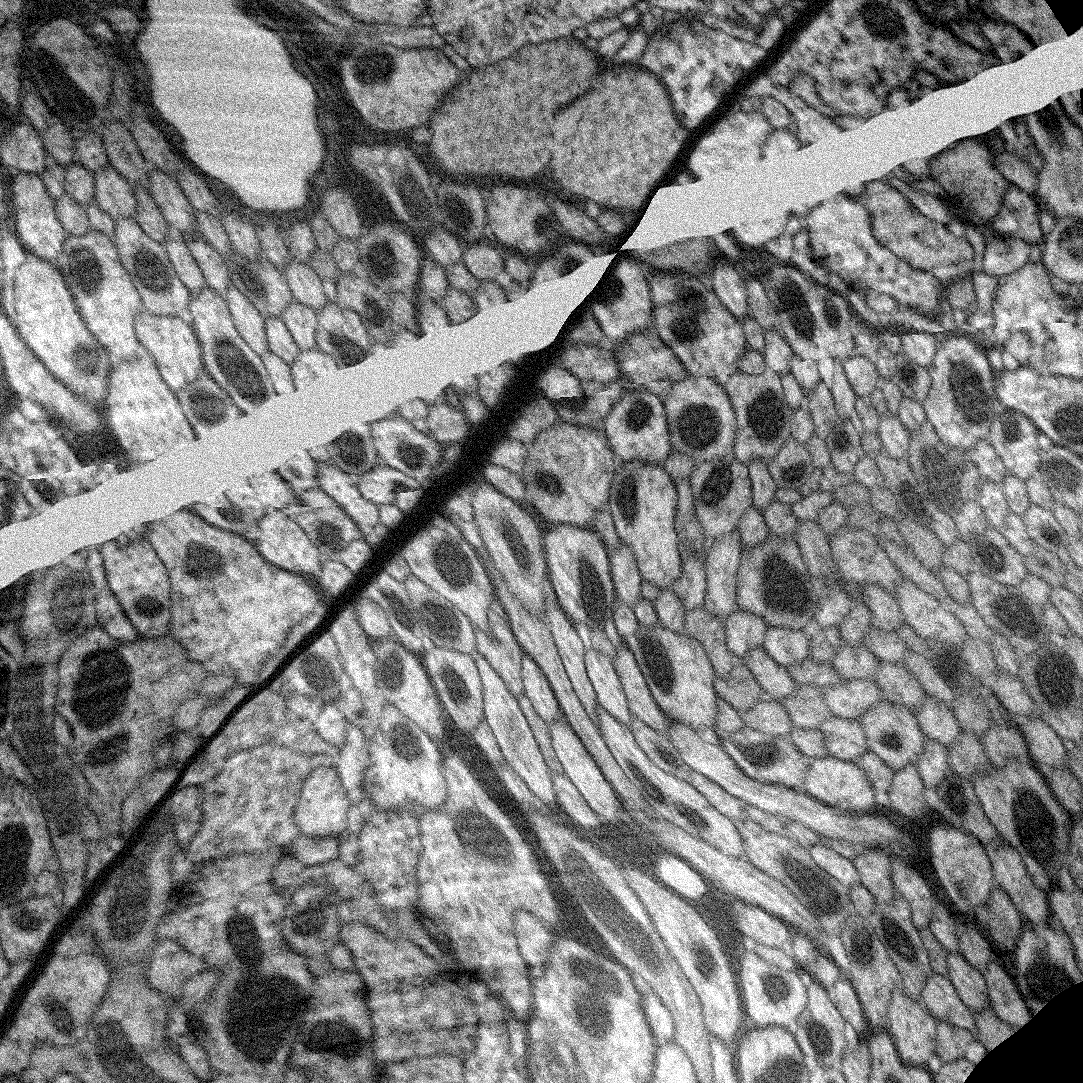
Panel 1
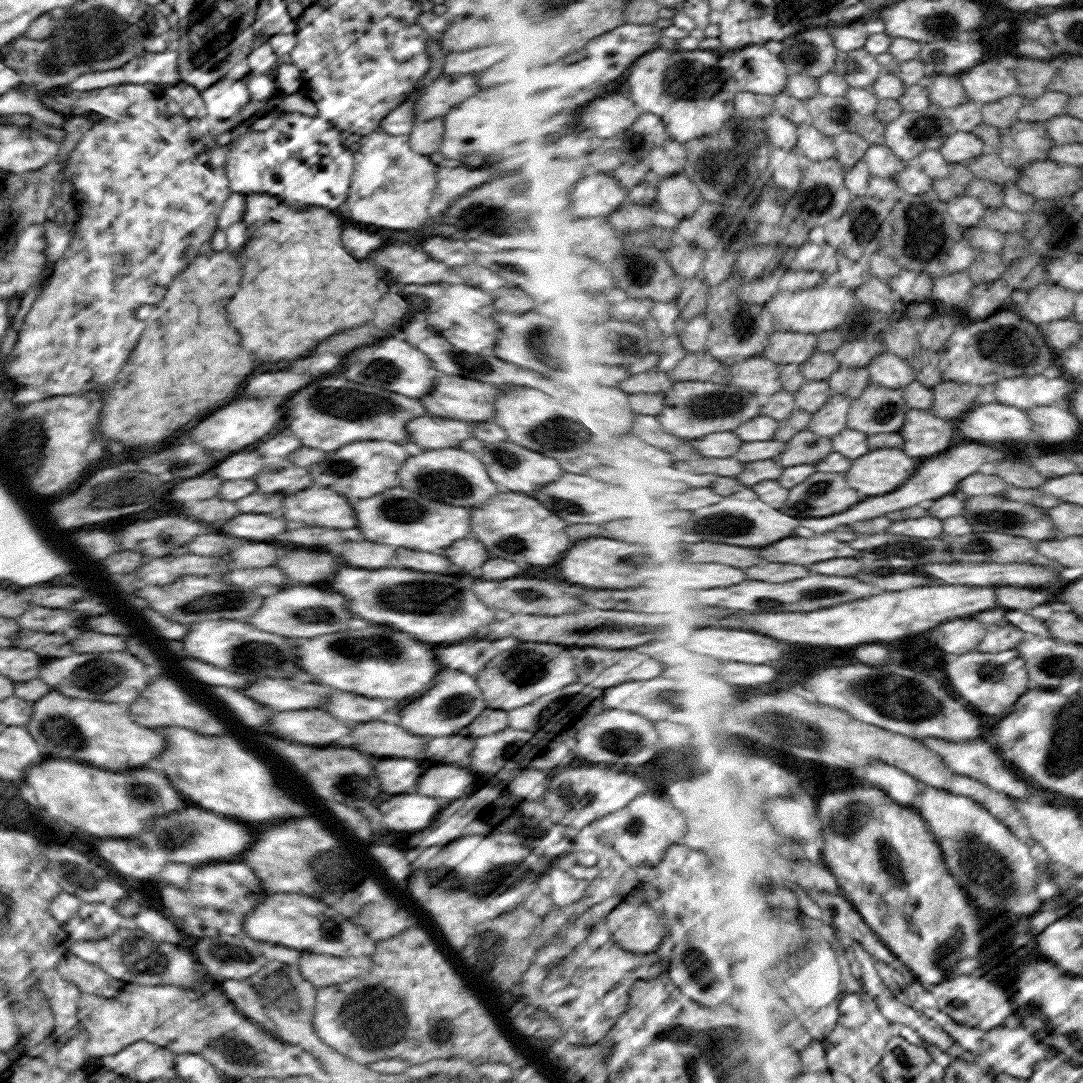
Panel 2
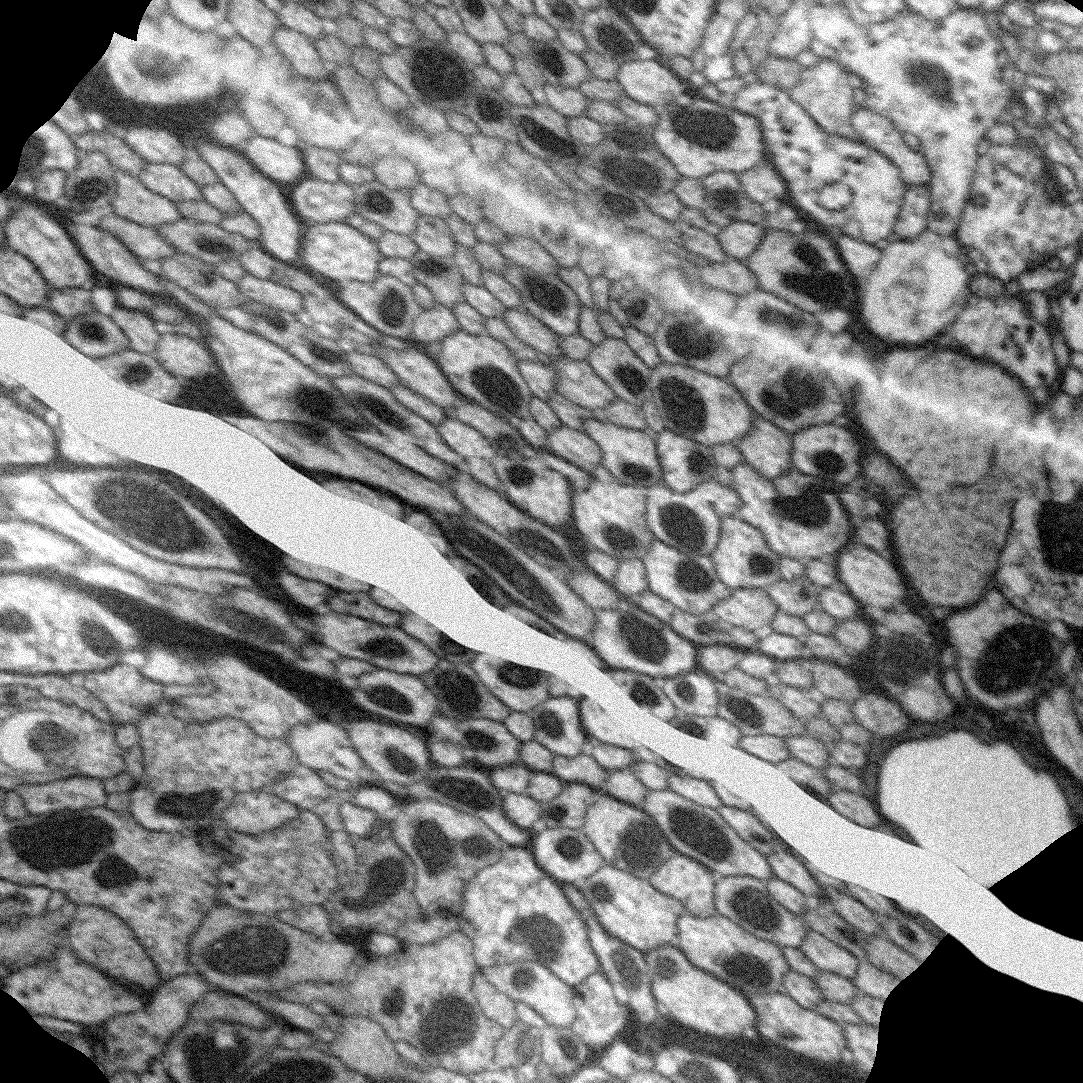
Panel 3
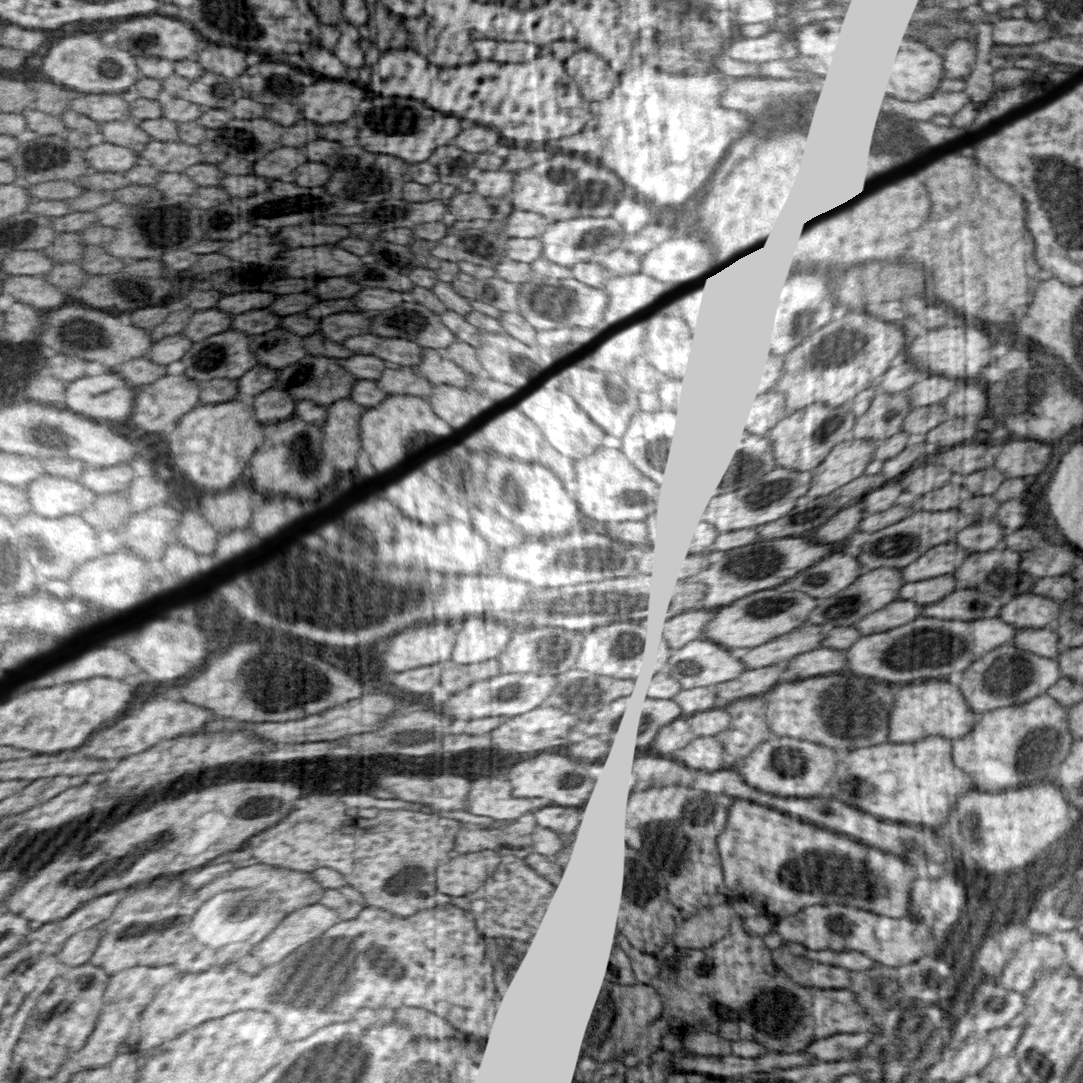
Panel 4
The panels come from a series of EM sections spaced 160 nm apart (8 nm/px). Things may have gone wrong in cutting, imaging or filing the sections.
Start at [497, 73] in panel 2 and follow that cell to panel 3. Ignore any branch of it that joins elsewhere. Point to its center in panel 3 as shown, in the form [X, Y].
[821, 90]

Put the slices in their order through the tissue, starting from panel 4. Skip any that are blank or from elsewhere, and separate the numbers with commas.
4, 3, 2, 1

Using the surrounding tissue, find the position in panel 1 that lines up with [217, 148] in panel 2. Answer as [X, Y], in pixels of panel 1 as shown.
[668, 9]

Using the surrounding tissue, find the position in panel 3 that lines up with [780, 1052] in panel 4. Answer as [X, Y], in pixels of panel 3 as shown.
[431, 1061]

